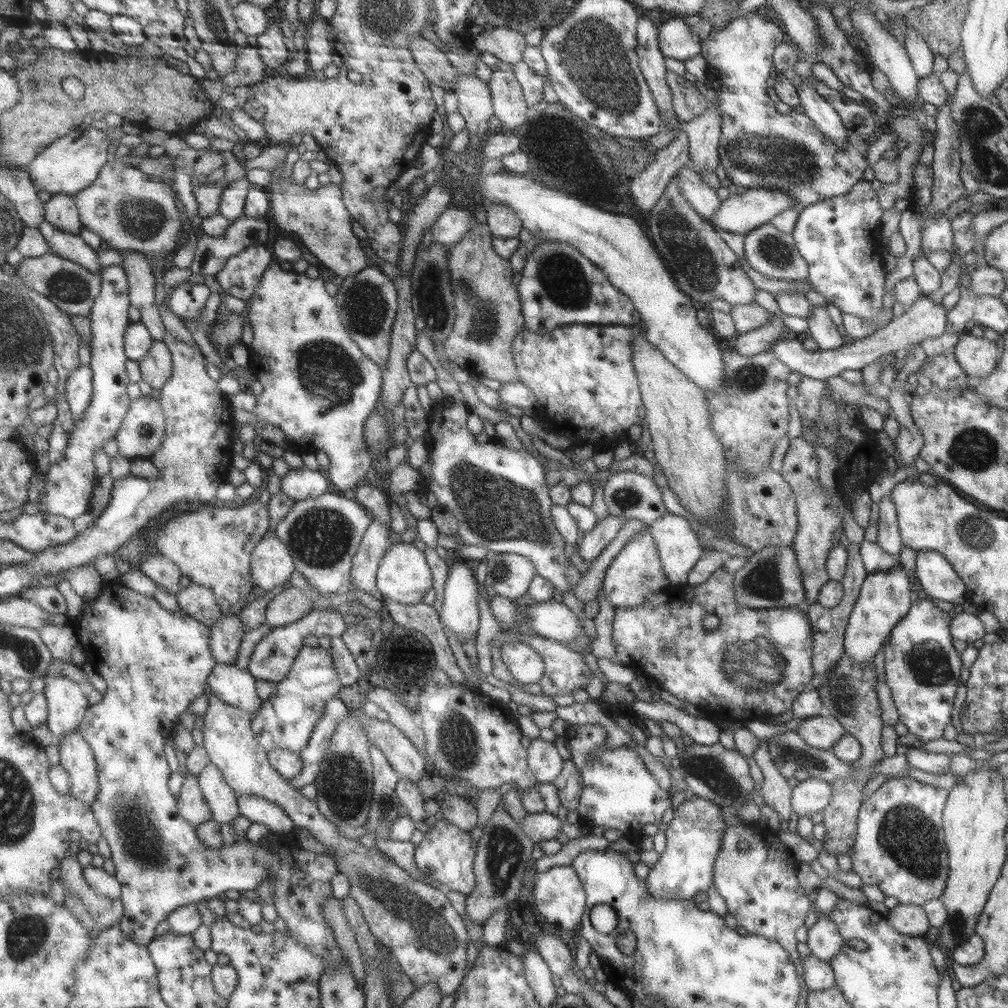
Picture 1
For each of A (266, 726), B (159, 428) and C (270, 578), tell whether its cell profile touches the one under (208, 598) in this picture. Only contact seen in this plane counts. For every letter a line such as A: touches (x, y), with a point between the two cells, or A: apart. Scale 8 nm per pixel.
A: apart
B: apart
C: apart

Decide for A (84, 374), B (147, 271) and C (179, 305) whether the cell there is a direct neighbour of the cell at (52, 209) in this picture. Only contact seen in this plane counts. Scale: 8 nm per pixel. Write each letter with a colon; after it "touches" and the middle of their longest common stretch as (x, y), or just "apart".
A: apart
B: apart
C: apart

